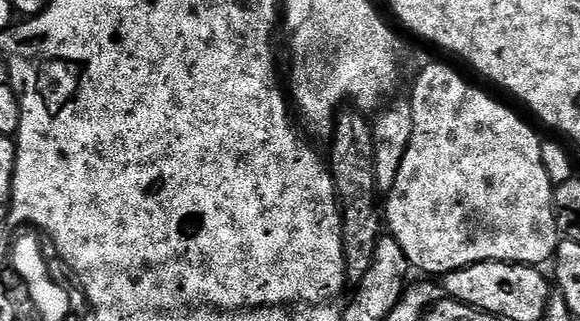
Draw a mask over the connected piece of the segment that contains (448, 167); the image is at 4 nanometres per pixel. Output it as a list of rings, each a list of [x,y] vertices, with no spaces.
[[[434,62],[426,66],[418,74],[414,82],[414,91],[408,94],[412,104],[412,141],[408,143],[408,152],[404,152],[404,160],[400,164],[400,172],[396,175],[396,184],[392,184],[390,193],[384,198],[384,222],[388,227],[389,237],[404,248],[404,256],[410,261],[415,271],[423,270],[423,275],[439,274],[445,276],[481,262],[513,262],[520,266],[541,267],[541,262],[549,263],[558,252],[560,235],[554,219],[554,183],[548,180],[548,172],[544,172],[542,163],[543,139],[517,114],[509,110],[502,102],[497,102],[490,94],[477,90],[470,82],[465,82],[450,66],[441,66]]]

